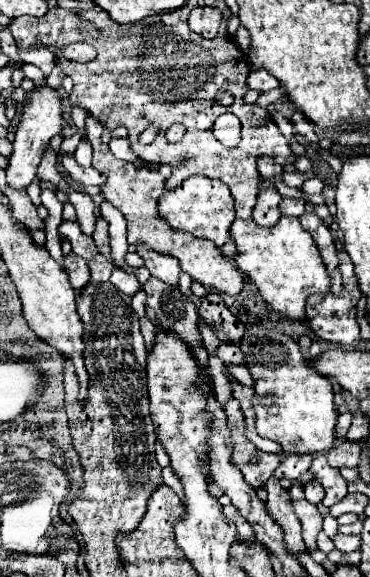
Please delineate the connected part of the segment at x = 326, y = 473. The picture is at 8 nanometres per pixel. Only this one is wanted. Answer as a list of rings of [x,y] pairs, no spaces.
[[[318,455],[318,457],[312,461],[310,471],[316,473],[316,481],[320,481],[320,483],[324,485],[324,489],[326,489],[326,497],[324,497],[324,501],[322,501],[326,507],[332,507],[334,503],[342,501],[342,499],[348,495],[344,477],[340,475],[338,469],[332,469],[332,467],[326,463],[326,457],[324,457],[324,455]]]

